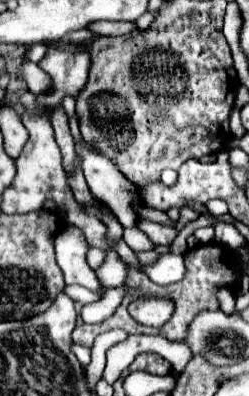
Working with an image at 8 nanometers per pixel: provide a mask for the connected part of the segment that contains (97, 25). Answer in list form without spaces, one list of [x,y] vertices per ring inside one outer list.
[[[95,21],[87,25],[87,29],[97,35],[127,35],[131,31],[137,31],[133,23],[121,23],[121,21]]]

